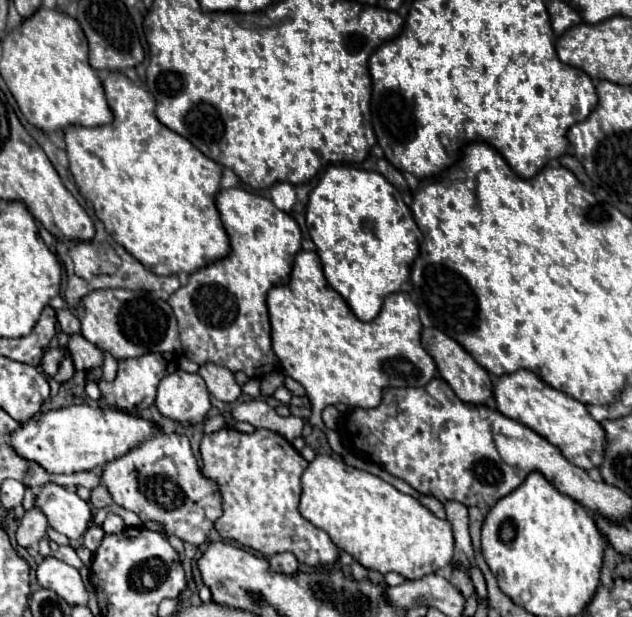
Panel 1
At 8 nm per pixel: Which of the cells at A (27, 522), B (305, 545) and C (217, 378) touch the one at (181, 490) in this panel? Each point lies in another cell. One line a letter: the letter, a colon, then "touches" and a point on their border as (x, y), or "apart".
A: apart
B: touches (219, 491)
C: apart

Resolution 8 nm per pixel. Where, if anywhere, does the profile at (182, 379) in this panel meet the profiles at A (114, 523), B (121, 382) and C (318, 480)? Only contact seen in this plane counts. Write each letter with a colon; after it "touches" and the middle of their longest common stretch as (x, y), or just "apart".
A: apart
B: touches (159, 382)
C: apart

